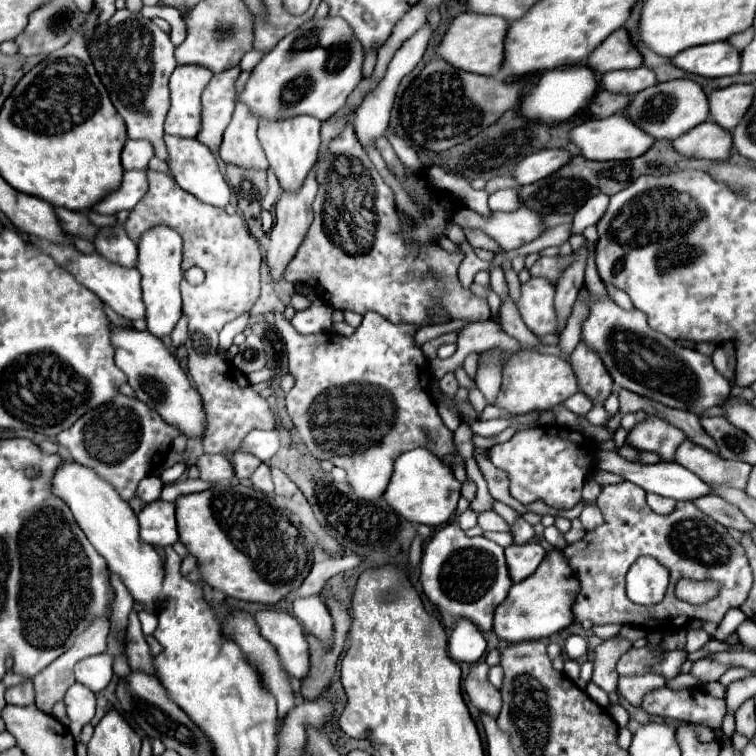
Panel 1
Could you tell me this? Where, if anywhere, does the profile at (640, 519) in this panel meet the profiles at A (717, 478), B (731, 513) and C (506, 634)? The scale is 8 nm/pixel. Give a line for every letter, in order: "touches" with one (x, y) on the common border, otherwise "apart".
A: apart
B: touches (709, 515)
C: touches (575, 580)

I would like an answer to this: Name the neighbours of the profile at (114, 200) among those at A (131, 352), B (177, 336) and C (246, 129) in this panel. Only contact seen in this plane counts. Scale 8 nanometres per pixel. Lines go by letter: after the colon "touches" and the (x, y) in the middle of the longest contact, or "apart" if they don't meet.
A: apart
B: apart
C: apart

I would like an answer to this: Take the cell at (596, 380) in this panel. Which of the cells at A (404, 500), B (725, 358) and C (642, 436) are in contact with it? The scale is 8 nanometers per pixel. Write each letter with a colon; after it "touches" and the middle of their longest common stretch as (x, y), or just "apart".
A: apart
B: apart
C: apart

